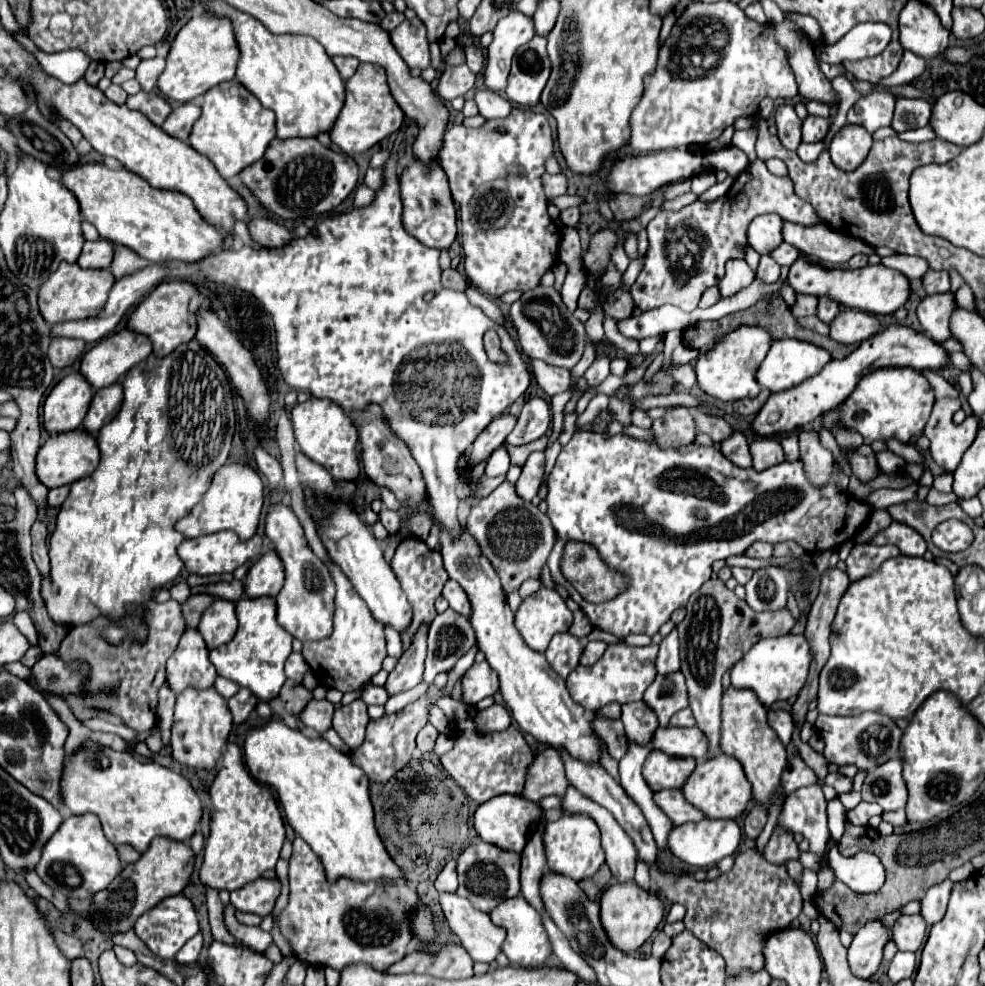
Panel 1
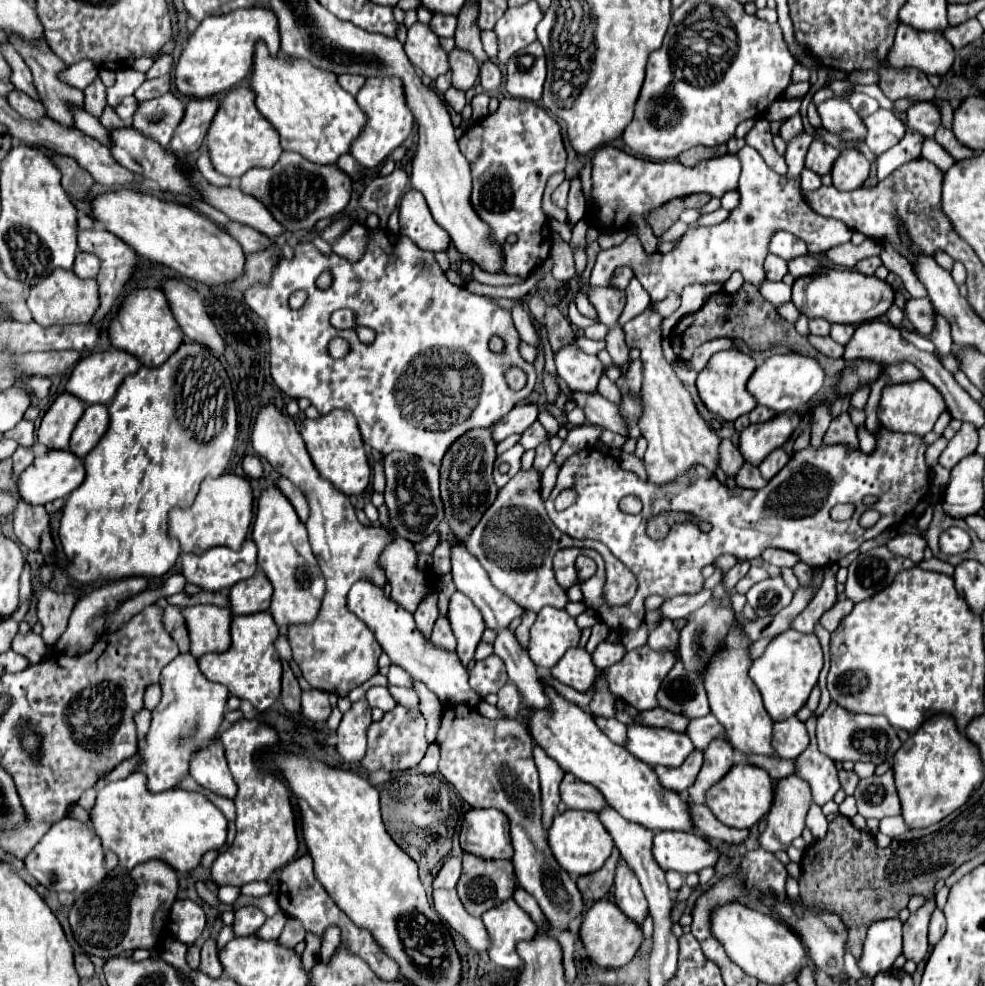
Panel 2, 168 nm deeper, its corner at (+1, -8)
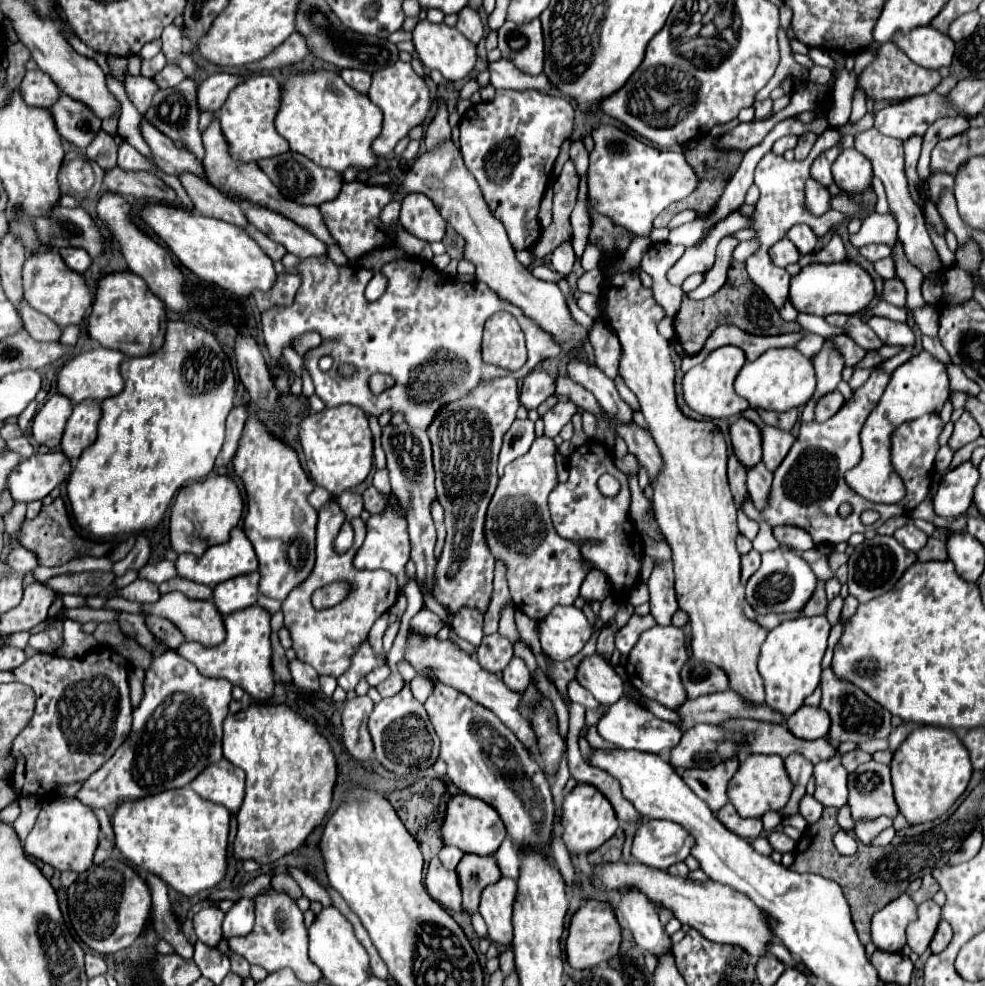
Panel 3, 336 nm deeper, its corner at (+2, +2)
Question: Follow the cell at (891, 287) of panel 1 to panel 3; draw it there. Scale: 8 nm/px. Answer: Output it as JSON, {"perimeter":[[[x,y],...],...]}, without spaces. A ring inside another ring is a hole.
{"perimeter":[[[837,262],[837,264],[809,264],[801,268],[797,276],[791,278],[789,300],[797,312],[829,316],[829,314],[855,314],[867,308],[875,296],[875,286],[871,276],[855,262]]]}

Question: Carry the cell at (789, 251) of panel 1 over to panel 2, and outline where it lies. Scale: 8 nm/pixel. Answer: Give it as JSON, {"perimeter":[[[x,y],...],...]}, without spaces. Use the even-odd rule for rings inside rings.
{"perimeter":[[[806,254],[806,256],[800,256],[800,258],[788,260],[788,272],[790,272],[794,278],[806,276],[806,274],[814,274],[814,272],[818,272],[818,268],[820,268],[818,260],[812,258],[812,256],[808,256],[808,254]]]}

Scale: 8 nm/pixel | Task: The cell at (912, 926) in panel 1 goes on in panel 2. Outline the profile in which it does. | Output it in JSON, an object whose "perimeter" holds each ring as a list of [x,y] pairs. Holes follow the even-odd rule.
{"perimeter":[[[934,898],[928,900],[918,912],[910,914],[910,918],[904,922],[904,956],[908,960],[920,962],[926,952],[928,952],[928,920],[930,920],[930,912],[934,908]]]}

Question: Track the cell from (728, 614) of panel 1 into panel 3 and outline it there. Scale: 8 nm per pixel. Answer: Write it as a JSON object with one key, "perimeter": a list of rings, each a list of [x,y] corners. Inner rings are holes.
{"perimeter":[[[729,760],[725,764],[719,764],[715,768],[709,770],[699,770],[699,768],[691,768],[685,770],[681,776],[685,780],[685,784],[713,810],[717,812],[717,808],[723,808],[723,804],[727,804],[727,784],[731,782],[731,776],[737,772],[739,762],[737,760]]]}

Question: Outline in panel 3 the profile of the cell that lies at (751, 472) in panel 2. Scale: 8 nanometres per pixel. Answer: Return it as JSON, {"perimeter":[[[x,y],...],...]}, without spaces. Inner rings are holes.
{"perimeter":[[[757,464],[747,472],[747,488],[759,512],[767,506],[767,496],[771,494],[771,480],[773,480],[773,474],[763,464]]]}

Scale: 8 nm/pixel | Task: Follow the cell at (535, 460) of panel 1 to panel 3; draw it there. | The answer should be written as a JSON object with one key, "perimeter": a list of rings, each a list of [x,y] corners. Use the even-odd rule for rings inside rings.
{"perimeter":[[[567,400],[567,402],[557,402],[545,416],[543,416],[543,422],[545,422],[545,436],[549,438],[555,438],[561,428],[573,418],[573,414],[577,412],[577,404]]]}

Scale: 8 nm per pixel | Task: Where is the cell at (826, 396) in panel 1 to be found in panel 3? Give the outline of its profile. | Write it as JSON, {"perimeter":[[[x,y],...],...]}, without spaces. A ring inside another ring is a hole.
{"perimeter":[[[743,416],[737,418],[729,426],[729,434],[733,454],[745,468],[753,468],[755,464],[761,462],[761,432],[751,420]]]}

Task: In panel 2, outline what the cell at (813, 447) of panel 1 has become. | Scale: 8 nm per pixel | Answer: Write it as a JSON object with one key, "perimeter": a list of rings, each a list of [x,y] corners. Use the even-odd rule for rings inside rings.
{"perimeter":[[[818,406],[812,414],[812,434],[810,434],[810,446],[812,448],[822,446],[822,438],[828,430],[828,424],[830,424],[828,410],[830,410],[830,406]]]}

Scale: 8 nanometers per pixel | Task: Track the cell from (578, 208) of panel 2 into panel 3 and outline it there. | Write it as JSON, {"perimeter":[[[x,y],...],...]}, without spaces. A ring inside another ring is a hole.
{"perimeter":[[[573,140],[571,142],[571,160],[579,172],[579,176],[583,176],[587,172],[587,164],[589,164],[589,152],[583,146],[583,140]]]}

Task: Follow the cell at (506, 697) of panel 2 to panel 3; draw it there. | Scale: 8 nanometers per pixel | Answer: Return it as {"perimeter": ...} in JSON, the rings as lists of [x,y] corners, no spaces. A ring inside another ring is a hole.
{"perimeter":[[[513,656],[511,664],[507,664],[507,668],[503,670],[503,682],[511,688],[511,690],[525,690],[527,684],[531,680],[531,672],[525,666],[525,662],[517,656]]]}

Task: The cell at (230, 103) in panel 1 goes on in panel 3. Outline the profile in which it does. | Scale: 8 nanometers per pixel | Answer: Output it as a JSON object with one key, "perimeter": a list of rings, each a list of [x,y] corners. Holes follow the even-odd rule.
{"perimeter":[[[255,74],[231,90],[227,102],[219,110],[221,130],[231,146],[231,156],[249,162],[271,158],[289,150],[287,140],[283,140],[283,136],[279,136],[275,130],[275,116],[281,106],[281,90],[281,82],[267,74]]]}

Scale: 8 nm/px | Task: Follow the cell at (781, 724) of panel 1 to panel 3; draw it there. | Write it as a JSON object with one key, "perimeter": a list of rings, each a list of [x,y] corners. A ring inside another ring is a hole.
{"perimeter":[[[803,706],[787,718],[787,728],[805,740],[825,738],[831,728],[831,718],[819,706]]]}

